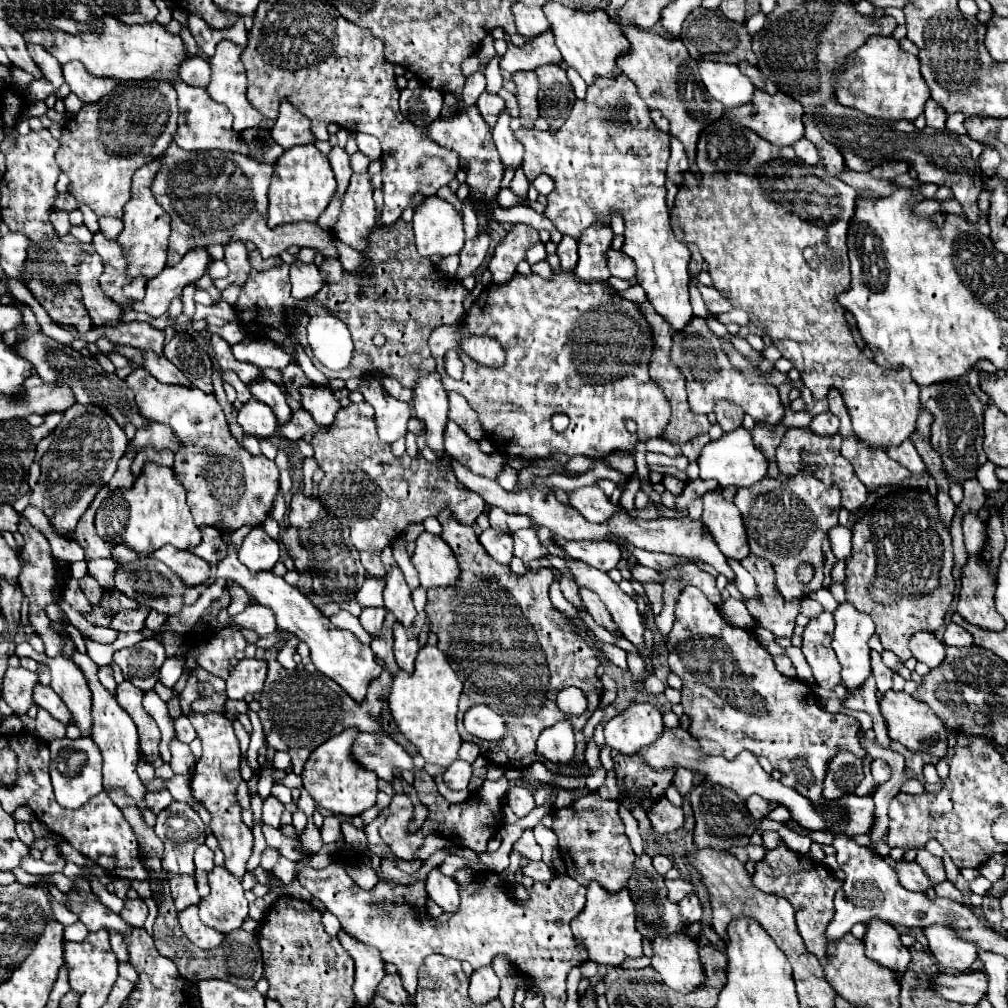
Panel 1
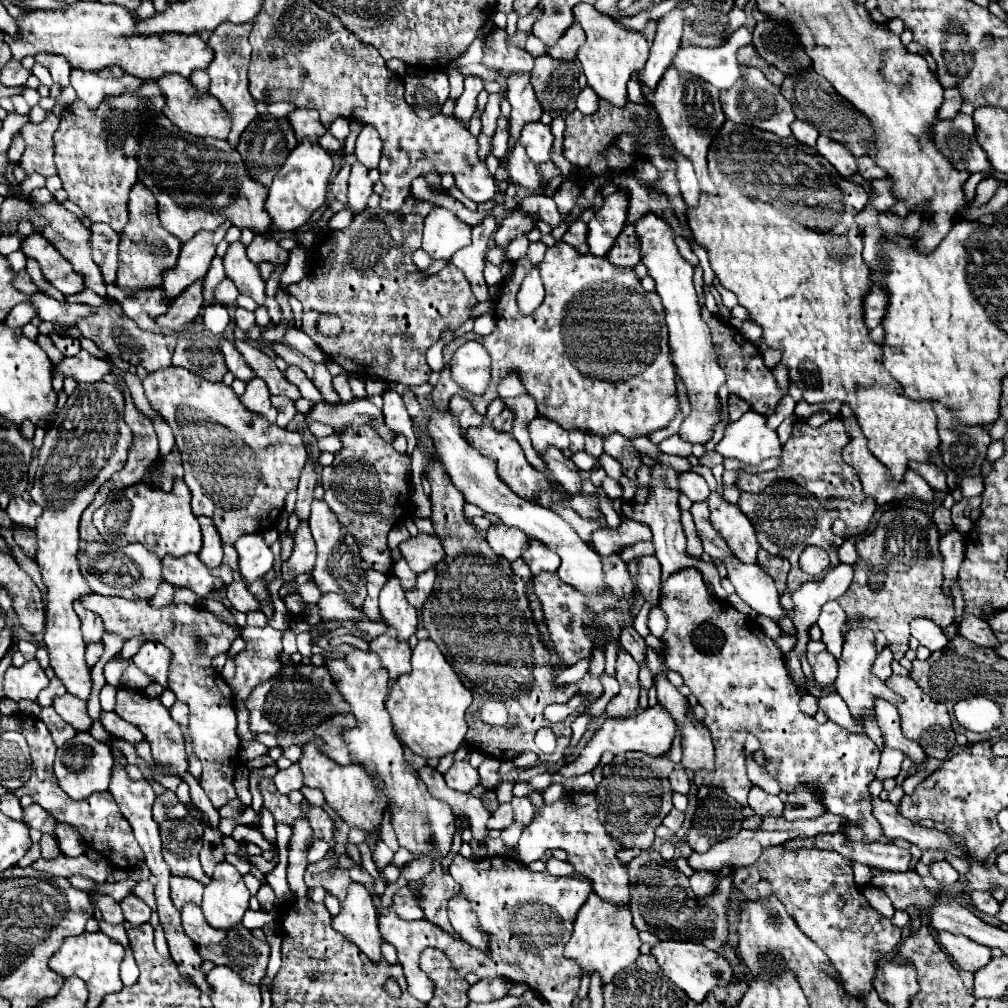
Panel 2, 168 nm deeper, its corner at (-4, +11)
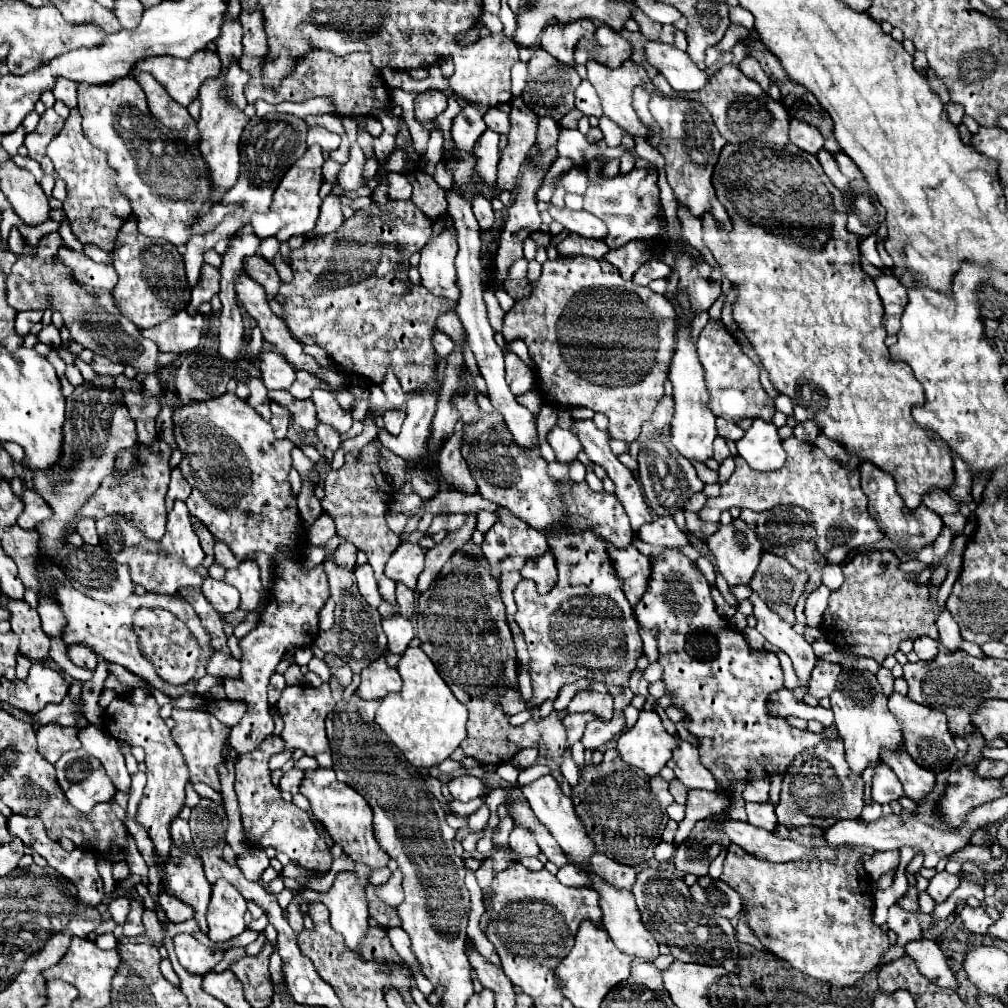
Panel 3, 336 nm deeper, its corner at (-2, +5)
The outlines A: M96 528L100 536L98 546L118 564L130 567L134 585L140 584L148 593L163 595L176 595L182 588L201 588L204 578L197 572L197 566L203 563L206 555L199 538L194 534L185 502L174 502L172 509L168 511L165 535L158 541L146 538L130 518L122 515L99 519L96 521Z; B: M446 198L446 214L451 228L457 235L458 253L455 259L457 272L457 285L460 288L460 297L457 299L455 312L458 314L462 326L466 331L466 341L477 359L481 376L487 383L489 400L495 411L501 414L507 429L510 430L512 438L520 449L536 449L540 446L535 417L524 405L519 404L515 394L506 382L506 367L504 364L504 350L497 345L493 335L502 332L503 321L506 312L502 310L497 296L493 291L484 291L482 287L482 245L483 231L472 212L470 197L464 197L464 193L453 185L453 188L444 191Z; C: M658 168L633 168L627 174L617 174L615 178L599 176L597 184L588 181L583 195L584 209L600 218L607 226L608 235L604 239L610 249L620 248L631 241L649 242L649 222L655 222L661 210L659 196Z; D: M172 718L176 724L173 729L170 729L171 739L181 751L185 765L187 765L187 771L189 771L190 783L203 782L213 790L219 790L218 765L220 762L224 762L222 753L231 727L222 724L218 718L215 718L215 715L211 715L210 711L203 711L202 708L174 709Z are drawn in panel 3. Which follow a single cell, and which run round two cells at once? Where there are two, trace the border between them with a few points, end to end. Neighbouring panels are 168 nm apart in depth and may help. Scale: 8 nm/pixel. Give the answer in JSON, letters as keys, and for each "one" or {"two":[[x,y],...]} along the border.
{"A":"one","B":{"two":[[484,291],[482,298],[486,306],[486,316],[488,324],[494,332]]},"C":"one","D":"one"}

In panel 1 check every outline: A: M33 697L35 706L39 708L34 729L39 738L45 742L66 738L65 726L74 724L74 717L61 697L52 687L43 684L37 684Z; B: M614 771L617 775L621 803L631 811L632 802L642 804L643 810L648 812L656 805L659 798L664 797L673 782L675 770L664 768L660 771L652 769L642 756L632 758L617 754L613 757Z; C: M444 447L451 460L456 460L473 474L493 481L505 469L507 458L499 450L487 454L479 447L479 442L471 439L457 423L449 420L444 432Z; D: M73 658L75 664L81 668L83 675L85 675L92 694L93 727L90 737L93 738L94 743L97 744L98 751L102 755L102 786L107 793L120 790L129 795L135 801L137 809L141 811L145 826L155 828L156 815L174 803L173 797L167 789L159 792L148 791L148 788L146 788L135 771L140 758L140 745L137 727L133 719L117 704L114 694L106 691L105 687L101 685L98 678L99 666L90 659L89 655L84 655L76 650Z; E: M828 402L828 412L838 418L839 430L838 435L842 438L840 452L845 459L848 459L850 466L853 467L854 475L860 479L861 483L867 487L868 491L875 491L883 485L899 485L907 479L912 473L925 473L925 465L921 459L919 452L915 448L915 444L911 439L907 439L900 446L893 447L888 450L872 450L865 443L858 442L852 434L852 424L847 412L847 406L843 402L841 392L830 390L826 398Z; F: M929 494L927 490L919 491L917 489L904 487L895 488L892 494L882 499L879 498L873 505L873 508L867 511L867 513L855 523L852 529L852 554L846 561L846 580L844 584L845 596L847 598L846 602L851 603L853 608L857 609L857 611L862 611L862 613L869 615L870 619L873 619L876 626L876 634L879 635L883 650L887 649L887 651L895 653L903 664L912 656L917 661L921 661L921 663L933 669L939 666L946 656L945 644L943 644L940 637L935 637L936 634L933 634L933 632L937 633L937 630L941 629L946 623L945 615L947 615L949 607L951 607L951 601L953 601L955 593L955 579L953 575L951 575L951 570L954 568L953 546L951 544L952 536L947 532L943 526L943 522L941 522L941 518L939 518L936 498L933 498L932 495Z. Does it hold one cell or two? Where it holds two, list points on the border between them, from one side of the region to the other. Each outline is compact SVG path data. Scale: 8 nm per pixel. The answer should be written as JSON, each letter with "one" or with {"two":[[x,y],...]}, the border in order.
{"A":{"two":[[39,708],[48,711],[64,726]]},"B":"one","C":"one","D":{"two":[[148,791],[145,794],[147,806],[155,815]]},"E":{"two":[[886,450],[885,452],[891,458],[899,462],[911,473]]},"F":{"two":[[932,632],[918,631],[910,637],[908,649],[911,655]]}}

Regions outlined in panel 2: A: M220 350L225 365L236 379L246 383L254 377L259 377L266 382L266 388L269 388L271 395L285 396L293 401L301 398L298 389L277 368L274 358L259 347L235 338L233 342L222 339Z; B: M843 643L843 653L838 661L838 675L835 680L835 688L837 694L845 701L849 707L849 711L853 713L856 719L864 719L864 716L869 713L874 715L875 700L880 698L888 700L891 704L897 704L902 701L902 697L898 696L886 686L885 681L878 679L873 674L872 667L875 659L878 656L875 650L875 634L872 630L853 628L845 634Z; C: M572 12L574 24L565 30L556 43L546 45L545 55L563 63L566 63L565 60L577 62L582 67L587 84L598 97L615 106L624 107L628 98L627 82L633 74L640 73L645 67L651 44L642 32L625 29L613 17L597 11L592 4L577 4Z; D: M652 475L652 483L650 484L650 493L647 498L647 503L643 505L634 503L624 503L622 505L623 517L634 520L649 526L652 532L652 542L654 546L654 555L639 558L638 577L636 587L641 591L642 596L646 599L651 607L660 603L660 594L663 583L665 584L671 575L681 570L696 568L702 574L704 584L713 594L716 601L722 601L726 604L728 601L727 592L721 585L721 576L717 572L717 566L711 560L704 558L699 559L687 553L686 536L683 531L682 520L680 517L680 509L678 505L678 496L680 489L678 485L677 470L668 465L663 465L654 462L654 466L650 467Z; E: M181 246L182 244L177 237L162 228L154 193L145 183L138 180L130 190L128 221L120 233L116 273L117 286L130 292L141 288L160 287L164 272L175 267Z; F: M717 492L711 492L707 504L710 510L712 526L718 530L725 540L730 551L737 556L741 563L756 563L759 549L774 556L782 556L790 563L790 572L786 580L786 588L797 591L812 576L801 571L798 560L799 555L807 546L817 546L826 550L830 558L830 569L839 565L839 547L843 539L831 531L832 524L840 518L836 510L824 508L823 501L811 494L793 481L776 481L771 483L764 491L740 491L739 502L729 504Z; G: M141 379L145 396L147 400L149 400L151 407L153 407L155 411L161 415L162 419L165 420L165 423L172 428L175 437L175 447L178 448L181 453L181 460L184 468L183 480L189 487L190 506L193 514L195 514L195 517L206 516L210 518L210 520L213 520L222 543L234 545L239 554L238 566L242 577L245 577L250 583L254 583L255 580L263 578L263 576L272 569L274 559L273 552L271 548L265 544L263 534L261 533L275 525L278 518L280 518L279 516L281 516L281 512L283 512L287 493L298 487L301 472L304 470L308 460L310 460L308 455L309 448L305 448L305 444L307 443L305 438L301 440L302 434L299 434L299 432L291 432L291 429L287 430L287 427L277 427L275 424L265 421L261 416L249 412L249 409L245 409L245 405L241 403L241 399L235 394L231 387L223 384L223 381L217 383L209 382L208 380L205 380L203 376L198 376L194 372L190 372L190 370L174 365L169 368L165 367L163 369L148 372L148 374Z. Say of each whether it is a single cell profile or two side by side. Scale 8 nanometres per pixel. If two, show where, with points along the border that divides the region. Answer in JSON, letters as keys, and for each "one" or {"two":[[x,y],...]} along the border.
{"A":{"two":[[232,342],[242,359],[255,376]]},"B":"one","C":{"two":[[574,23],[577,22],[579,24],[583,33],[581,45],[575,52],[575,61]]},"D":{"two":[[654,554],[660,565],[659,581],[662,584]]},"E":"one","F":{"two":[[735,505],[749,520],[760,547]]},"G":{"two":[[261,532],[250,531],[247,534],[243,534],[234,544]]}}

